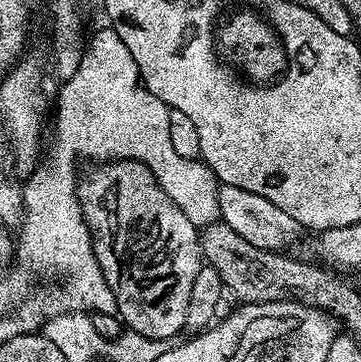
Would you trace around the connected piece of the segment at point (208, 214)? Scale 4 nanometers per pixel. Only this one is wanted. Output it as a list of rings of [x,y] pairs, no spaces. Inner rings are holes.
[[[103,26],[98,33],[90,40],[90,45],[85,45],[82,60],[76,66],[76,74],[72,74],[72,78],[68,78],[61,85],[62,88],[56,92],[56,104],[58,100],[58,121],[54,126],[58,130],[58,141],[54,144],[54,160],[50,160],[46,164],[46,168],[41,166],[35,167],[33,171],[25,177],[23,185],[23,198],[26,214],[24,223],[21,225],[20,233],[22,232],[22,240],[20,236],[20,252],[27,256],[40,271],[46,276],[63,276],[64,279],[59,282],[58,289],[54,292],[54,300],[58,303],[57,311],[61,312],[85,312],[93,314],[115,314],[118,307],[116,306],[116,294],[114,289],[110,287],[110,283],[106,280],[106,273],[102,271],[100,262],[94,253],[94,245],[92,243],[92,229],[86,225],[86,219],[82,217],[82,206],[78,202],[78,193],[76,191],[76,175],[74,176],[74,159],[77,156],[91,156],[91,161],[94,162],[109,162],[112,160],[139,160],[144,166],[148,166],[148,170],[152,170],[152,174],[156,178],[158,184],[164,192],[172,198],[172,202],[176,202],[176,206],[180,206],[180,210],[184,210],[184,214],[188,214],[188,218],[199,226],[210,224],[220,217],[220,198],[218,190],[220,182],[214,177],[214,171],[206,164],[203,164],[201,159],[189,160],[188,158],[180,158],[180,154],[176,154],[176,150],[172,150],[172,141],[168,135],[168,114],[170,109],[167,108],[164,102],[160,102],[160,98],[156,98],[152,93],[147,92],[138,74],[136,66],[136,58],[132,58],[131,52],[128,51],[128,46],[124,46],[120,34],[116,34],[116,30],[109,26]]]

